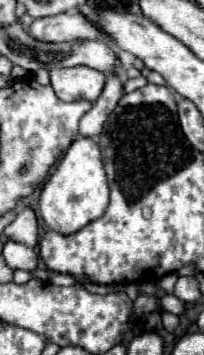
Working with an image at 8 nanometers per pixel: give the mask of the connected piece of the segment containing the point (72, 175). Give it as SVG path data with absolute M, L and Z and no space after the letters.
M80 136L64 154L58 168L52 172L40 194L40 214L50 230L74 234L88 222L100 218L108 206L108 182L102 164L100 144L94 138Z

